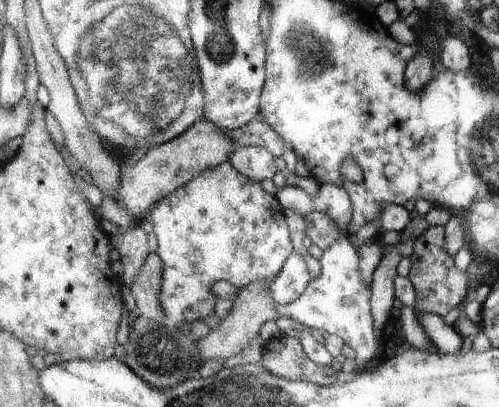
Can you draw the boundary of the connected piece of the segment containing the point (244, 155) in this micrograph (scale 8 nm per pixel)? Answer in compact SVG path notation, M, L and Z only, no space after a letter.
M247 146L231 152L229 162L255 181L272 179L277 173L274 155L261 146Z

